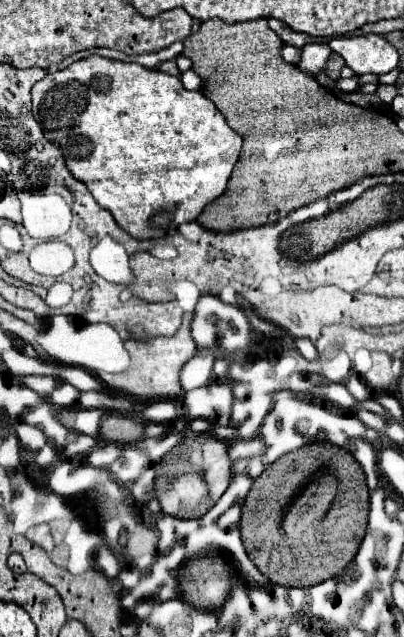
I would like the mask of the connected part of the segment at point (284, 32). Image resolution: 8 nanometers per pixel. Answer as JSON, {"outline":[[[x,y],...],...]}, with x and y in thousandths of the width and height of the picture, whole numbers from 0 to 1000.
{"outline":[[[663,30],[663,39],[668,39],[668,46],[673,46],[673,49],[683,49],[683,52],[688,52],[688,58],[693,58],[703,68],[728,71],[733,77],[748,77],[748,71],[757,71],[757,68],[777,68],[777,64],[787,64],[787,61],[777,61],[777,58],[757,55],[757,52],[723,49],[723,46],[718,46],[708,36],[698,36],[698,33]]]}

